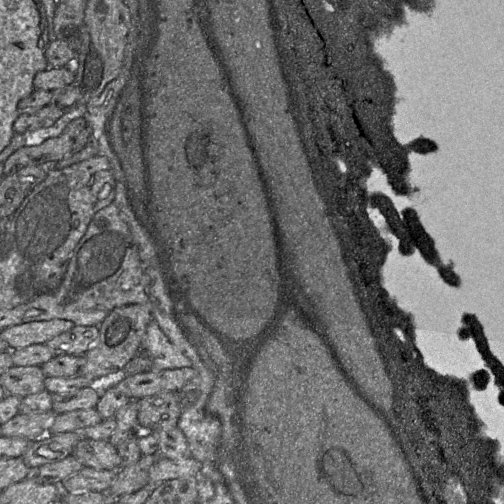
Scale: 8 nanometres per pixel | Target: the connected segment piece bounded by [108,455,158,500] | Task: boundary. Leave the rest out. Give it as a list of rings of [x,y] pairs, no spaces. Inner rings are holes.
[[[142,455],[137,463],[120,468],[109,494],[116,500],[148,485],[149,471],[157,458],[155,455]]]

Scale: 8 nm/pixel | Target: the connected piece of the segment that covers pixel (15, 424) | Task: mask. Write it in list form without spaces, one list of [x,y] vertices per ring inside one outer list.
[[[53,411],[41,414],[18,413],[1,426],[1,435],[21,437],[30,442],[41,439],[47,434],[50,422],[54,419]]]

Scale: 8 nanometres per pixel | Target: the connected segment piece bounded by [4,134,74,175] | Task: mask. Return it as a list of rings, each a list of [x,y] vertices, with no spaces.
[[[62,134],[40,145],[22,147],[4,162],[4,175],[13,173],[25,165],[57,164],[71,155],[73,143],[74,140],[69,134]]]

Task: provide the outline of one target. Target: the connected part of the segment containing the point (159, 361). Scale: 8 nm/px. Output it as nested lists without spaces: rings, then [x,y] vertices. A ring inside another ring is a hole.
[[[154,320],[147,326],[143,348],[151,357],[151,369],[163,370],[192,367],[192,361],[172,345]]]

